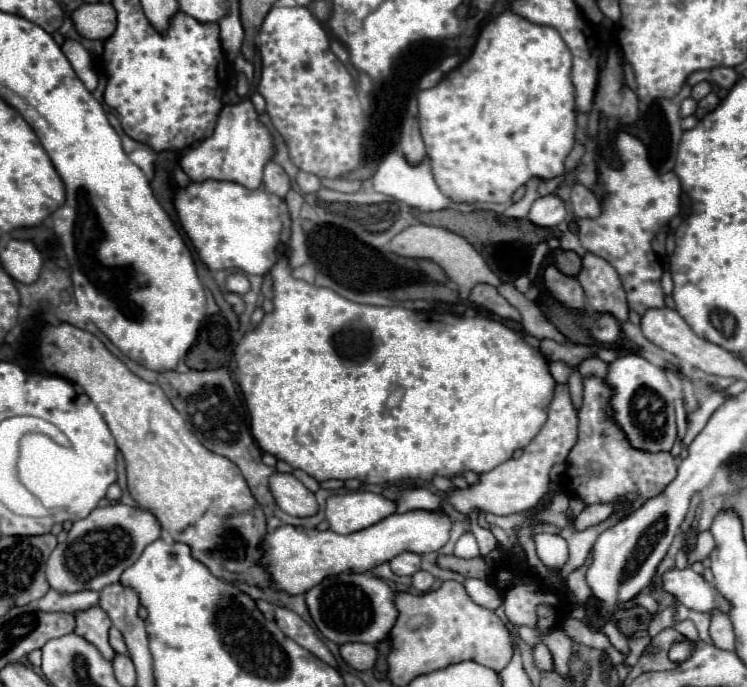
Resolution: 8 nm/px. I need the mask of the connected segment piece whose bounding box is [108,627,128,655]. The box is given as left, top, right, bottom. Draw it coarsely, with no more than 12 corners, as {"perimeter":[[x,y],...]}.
{"perimeter":[[110,627],[110,647],[126,655],[126,645],[116,627]]}

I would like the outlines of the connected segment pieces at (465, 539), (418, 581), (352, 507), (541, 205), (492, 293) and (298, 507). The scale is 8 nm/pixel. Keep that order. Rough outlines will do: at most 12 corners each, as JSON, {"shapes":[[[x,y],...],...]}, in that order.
{"shapes":[[[464,533],[454,547],[462,559],[478,557],[478,545],[472,533]],[[428,571],[412,575],[412,585],[418,591],[428,591],[434,577]],[[352,491],[326,501],[330,529],[366,529],[394,511],[392,499]],[[556,195],[534,201],[528,219],[538,227],[556,227],[566,205]],[[476,285],[470,301],[498,317],[520,321],[514,309],[492,285]],[[274,473],[270,489],[278,507],[312,517],[318,503],[294,475]]]}

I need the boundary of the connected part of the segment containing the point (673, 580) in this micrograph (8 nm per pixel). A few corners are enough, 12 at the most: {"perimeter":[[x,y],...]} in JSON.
{"perimeter":[[670,569],[662,589],[678,603],[728,613],[728,601],[702,575]]}

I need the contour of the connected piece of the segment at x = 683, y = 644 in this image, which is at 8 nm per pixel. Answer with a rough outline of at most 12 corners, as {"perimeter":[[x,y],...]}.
{"perimeter":[[690,639],[674,641],[668,657],[684,663],[694,653],[696,645]]}

